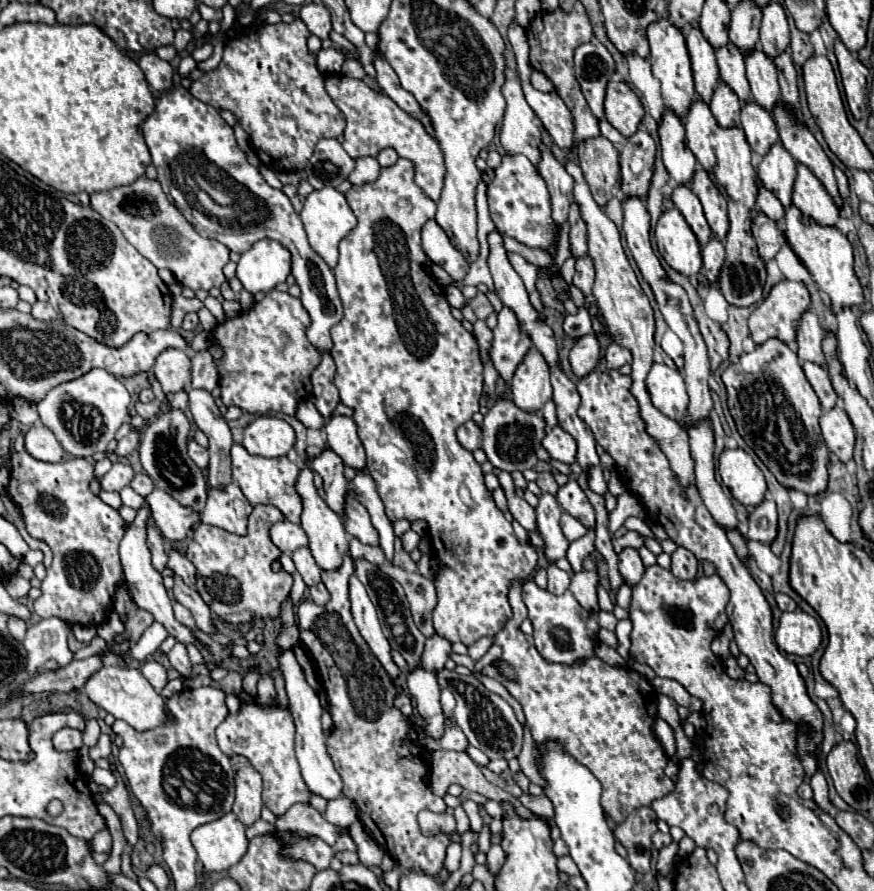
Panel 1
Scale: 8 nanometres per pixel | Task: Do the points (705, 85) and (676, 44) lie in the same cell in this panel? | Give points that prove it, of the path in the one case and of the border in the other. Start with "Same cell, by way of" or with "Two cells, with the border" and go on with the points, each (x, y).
Two cells, with the border (683, 30), (684, 37), (686, 38), (686, 45), (688, 46), (688, 53), (690, 54), (695, 90), (698, 97)

